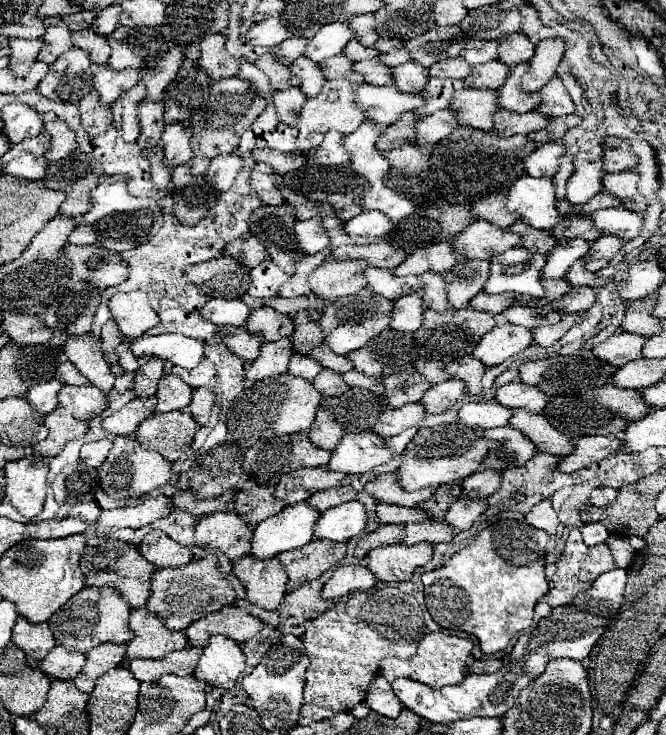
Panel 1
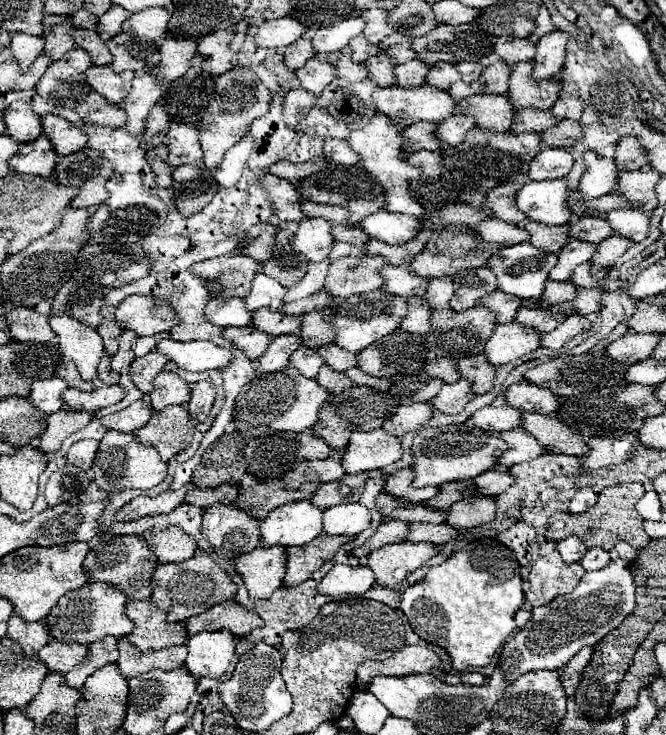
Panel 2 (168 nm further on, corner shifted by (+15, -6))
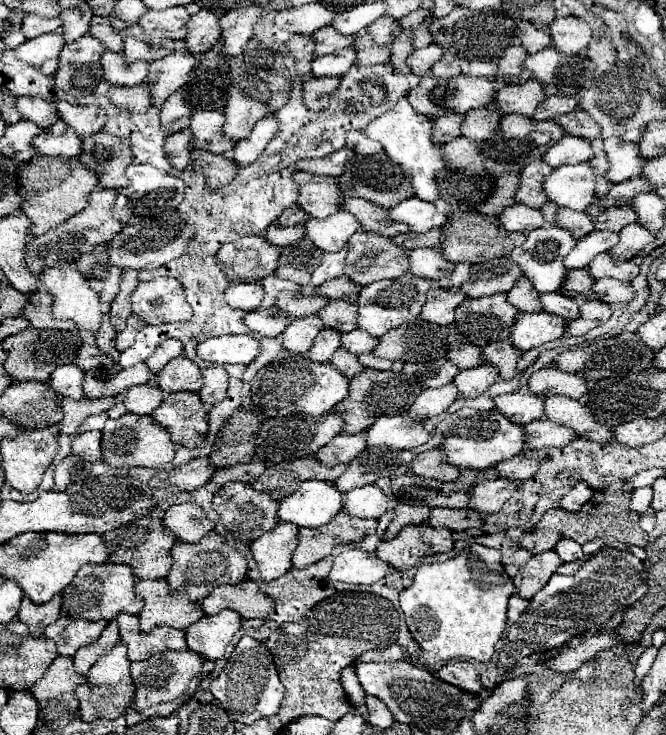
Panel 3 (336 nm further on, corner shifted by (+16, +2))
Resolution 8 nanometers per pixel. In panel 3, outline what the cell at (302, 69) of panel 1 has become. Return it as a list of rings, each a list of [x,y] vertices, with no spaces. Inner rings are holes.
[[[344,48],[340,52],[318,56],[312,62],[312,72],[314,72],[314,76],[344,76],[354,64],[356,64],[354,50]]]

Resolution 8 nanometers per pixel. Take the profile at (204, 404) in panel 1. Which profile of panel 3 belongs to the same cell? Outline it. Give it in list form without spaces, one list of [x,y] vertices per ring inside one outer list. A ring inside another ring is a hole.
[[[212,366],[212,368],[206,368],[202,374],[204,374],[204,386],[198,394],[204,400],[204,404],[214,406],[222,402],[226,398],[228,372],[222,366]]]

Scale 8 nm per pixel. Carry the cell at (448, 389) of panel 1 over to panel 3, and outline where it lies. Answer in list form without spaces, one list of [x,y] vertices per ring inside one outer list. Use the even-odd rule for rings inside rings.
[[[482,364],[470,370],[462,370],[456,378],[454,384],[460,390],[460,398],[476,398],[480,396],[488,386],[492,386],[498,378],[498,368],[492,364]]]

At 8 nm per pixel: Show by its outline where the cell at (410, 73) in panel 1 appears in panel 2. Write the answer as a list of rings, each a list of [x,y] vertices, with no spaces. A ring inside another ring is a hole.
[[[411,60],[411,62],[395,66],[393,74],[397,78],[399,88],[417,88],[425,82],[427,70],[429,70],[427,64],[421,64],[419,60]]]

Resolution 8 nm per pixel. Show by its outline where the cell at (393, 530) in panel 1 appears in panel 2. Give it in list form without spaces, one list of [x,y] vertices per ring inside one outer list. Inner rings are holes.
[[[387,520],[387,522],[383,522],[363,546],[357,546],[353,550],[353,556],[359,558],[359,560],[365,560],[369,556],[369,552],[373,552],[377,548],[383,548],[383,546],[393,544],[393,542],[403,542],[405,534],[407,534],[407,528],[409,528],[409,524],[403,522],[403,520]]]

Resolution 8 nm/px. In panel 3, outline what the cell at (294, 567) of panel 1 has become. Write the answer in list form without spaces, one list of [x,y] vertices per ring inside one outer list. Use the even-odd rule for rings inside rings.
[[[340,512],[330,524],[320,528],[300,528],[298,548],[292,556],[294,568],[306,568],[322,558],[326,558],[338,544],[360,542],[364,536],[374,534],[378,520],[356,518],[348,512]]]

